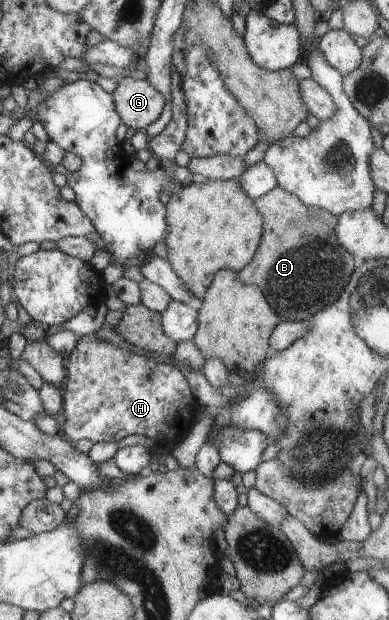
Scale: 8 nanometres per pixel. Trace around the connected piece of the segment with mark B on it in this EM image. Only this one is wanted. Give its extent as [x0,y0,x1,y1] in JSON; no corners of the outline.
[237,186,356,322]

